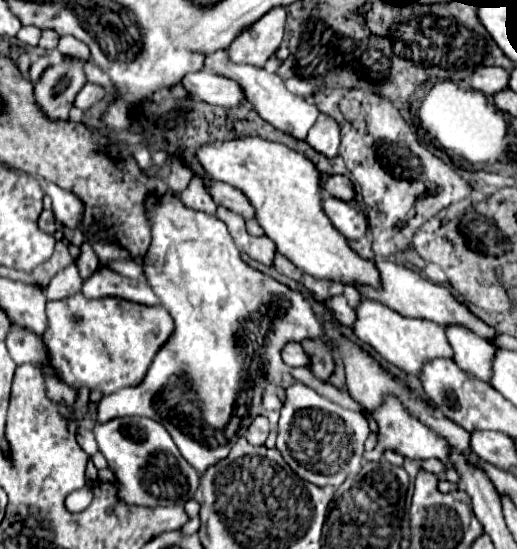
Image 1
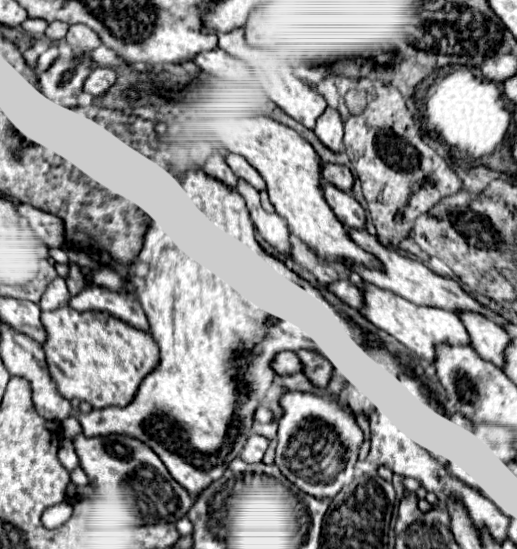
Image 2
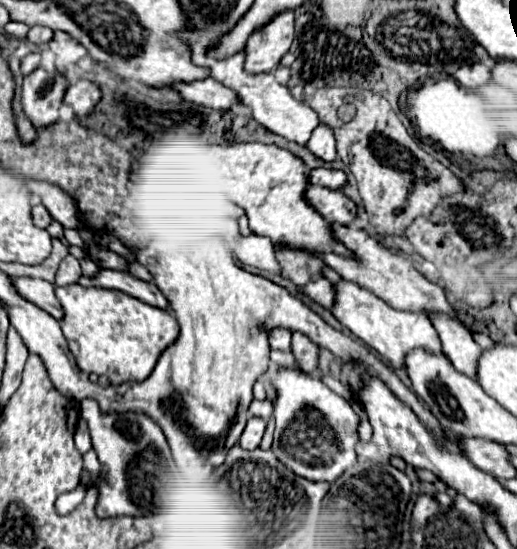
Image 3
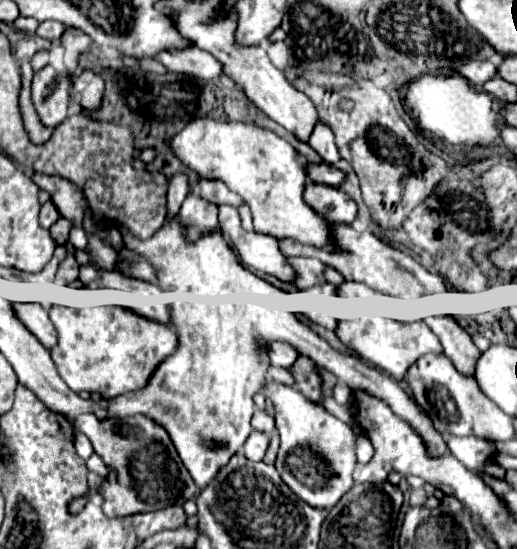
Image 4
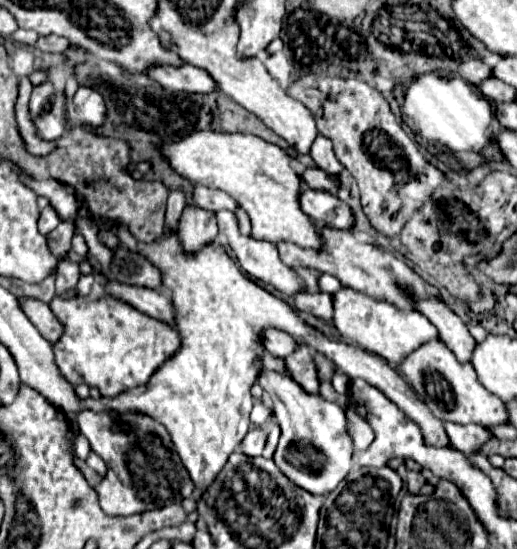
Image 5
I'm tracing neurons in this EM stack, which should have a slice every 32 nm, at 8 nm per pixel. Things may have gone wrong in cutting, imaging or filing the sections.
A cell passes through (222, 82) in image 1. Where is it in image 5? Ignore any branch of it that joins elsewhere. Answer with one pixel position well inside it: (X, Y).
(180, 79)

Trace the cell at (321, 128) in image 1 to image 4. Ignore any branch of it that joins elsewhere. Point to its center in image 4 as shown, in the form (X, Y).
(322, 142)

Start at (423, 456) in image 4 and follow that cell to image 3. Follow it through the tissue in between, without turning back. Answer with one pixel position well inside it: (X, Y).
(397, 431)

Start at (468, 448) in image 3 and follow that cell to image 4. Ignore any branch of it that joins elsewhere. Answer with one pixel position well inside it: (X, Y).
(478, 455)

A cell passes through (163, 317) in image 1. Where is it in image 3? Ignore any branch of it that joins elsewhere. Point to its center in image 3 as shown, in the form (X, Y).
(111, 331)

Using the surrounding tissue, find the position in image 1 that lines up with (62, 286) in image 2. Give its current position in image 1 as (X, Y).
(73, 273)

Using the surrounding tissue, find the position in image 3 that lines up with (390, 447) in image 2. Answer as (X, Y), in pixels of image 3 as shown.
(399, 435)

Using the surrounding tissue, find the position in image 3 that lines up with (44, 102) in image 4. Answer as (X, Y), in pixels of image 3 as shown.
(34, 107)

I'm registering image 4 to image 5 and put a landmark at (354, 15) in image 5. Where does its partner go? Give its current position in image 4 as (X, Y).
(354, 10)

